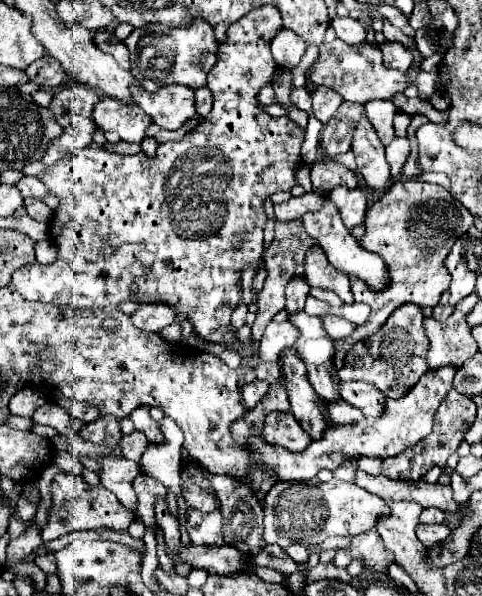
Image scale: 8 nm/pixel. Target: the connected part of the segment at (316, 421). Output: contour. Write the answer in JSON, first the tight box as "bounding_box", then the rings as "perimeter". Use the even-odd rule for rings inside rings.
{"bounding_box":[280,348,328,440],"perimeter":[[[294,348],[282,350],[280,364],[282,374],[286,378],[290,412],[294,414],[298,424],[302,424],[302,428],[312,436],[312,440],[318,440],[318,436],[322,436],[322,432],[328,428],[326,414],[318,408],[322,398],[314,392],[314,388],[306,380],[306,366],[302,364]]]}

